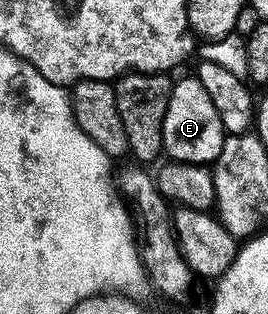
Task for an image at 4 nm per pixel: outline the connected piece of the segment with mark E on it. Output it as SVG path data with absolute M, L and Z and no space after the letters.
M191 74L184 80L176 79L171 85L171 95L165 101L167 113L163 116L163 152L171 160L183 160L186 164L214 165L221 154L225 139L223 121L219 117L213 98L198 75Z

